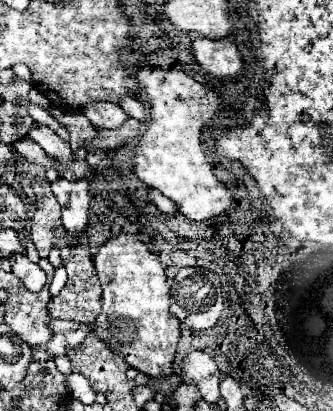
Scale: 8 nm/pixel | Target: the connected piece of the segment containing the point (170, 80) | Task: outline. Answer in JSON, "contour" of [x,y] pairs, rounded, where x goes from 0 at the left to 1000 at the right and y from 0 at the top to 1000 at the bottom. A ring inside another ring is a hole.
{"contour":[[[426,163],[414,173],[414,200],[432,209],[444,243],[456,253],[450,263],[450,302],[438,307],[426,336],[414,341],[414,360],[402,375],[402,423],[408,433],[438,448],[444,457],[474,457],[498,482],[523,487],[541,506],[541,516],[571,535],[625,535],[661,526],[673,511],[691,506],[703,491],[697,457],[655,438],[643,423],[643,404],[619,389],[613,360],[607,360],[607,316],[613,307],[649,282],[661,263],[673,263],[667,238],[619,204],[589,200],[577,185],[541,175],[541,170],[489,170],[474,163]]]}

